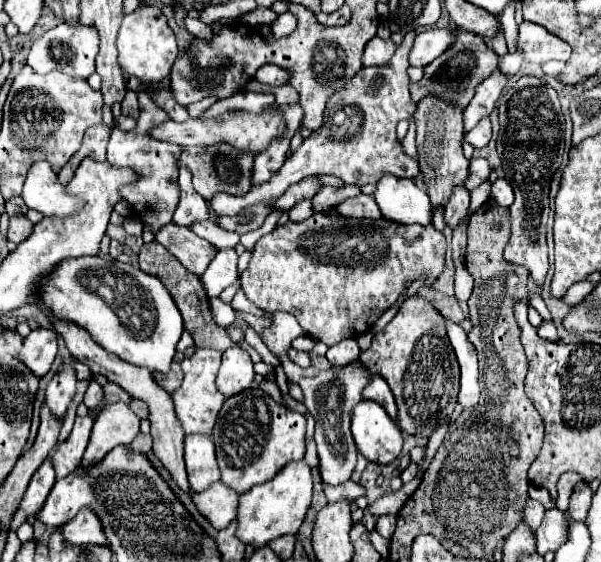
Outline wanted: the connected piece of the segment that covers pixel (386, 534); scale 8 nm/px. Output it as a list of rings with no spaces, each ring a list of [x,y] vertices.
[[[392,515],[378,517],[378,521],[376,521],[376,531],[378,531],[384,539],[390,539],[390,537],[392,537],[394,527],[396,527],[396,519],[394,519]]]

